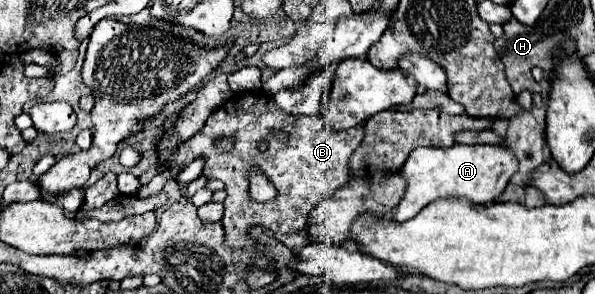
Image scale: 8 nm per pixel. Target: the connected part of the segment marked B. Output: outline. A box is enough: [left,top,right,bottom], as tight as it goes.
[172,93,364,237]

